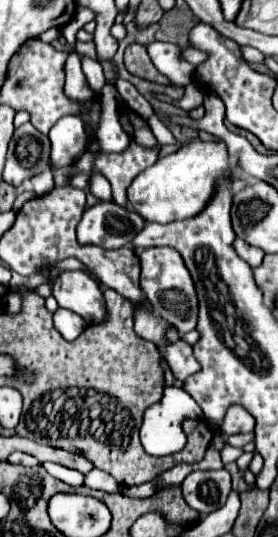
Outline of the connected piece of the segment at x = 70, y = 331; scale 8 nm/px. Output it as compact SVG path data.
M58 308L54 312L54 326L66 340L76 340L84 332L86 322L78 314L72 314L70 310Z

